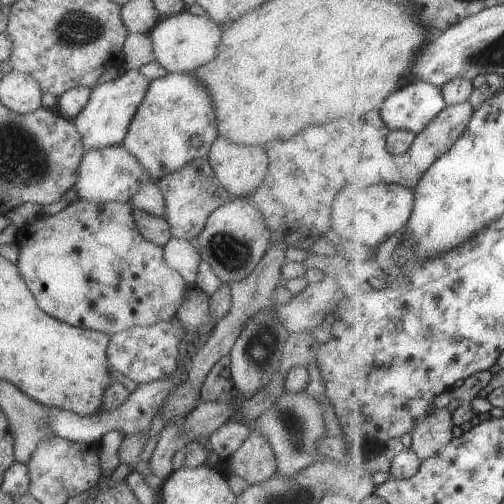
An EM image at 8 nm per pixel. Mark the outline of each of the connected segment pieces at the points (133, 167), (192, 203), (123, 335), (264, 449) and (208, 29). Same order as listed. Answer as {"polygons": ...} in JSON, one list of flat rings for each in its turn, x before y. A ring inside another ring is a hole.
{"polygons":[[[115,144,83,153,77,167,77,180,75,180,72,189,77,192,79,199,83,198,89,202,129,203,131,196,147,181,149,181,147,174,139,166,139,162,121,144]],[[195,158,187,162,183,168,169,172,156,184,162,194,165,204,165,220,169,225,171,237,179,240,191,240,198,236,207,220,208,214,218,206,231,202,232,196,219,184,215,178,208,158]],[[171,317,170,320,156,322,148,327,133,327,113,334,106,348,107,362,117,372,130,379,136,386,153,380,167,378,178,368,177,344,183,337,181,322]],[[253,428,226,462,229,474,240,476,249,485,261,484,277,473,277,460,267,438]],[[184,9,173,16,160,18,148,32,154,59,168,73,185,73,197,70,216,57,221,44,223,27,213,22,207,15,197,16]]]}

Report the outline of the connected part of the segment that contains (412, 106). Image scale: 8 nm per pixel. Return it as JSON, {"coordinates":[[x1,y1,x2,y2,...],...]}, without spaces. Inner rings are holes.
{"coordinates":[[410,79,403,90,393,92,380,109,389,130,411,130,416,135,447,108,442,87]]}

